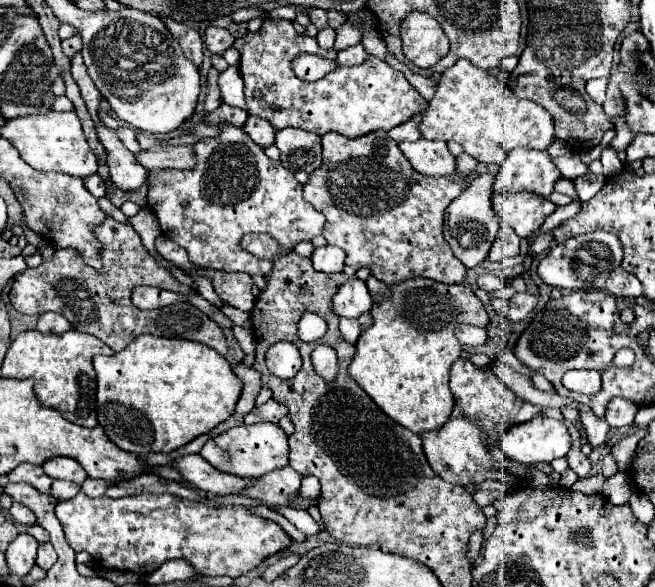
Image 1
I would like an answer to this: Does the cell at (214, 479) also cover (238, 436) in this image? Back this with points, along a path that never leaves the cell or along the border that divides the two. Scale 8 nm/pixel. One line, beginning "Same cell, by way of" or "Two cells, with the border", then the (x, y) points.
Two cells, with the border (200, 453), (200, 456), (206, 462), (212, 463), (212, 466), (215, 466), (222, 472), (241, 476), (242, 478), (255, 479)

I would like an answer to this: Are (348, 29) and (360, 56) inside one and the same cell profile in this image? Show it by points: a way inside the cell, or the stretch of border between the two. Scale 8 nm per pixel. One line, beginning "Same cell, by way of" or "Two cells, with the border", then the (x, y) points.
Two cells, with the border (337, 53), (341, 52), (342, 50), (345, 50), (346, 48), (357, 46), (361, 43)

